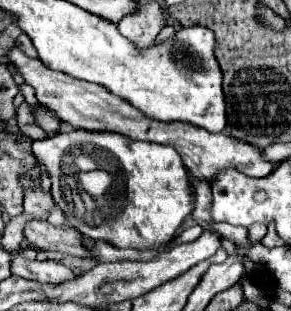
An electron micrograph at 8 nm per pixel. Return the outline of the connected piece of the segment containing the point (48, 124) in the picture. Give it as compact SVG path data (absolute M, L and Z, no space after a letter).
M36 108L34 110L34 116L36 116L36 122L44 128L44 132L48 134L48 136L52 136L54 132L58 132L58 128L60 128L60 120L54 116L54 112L46 112L46 108Z

